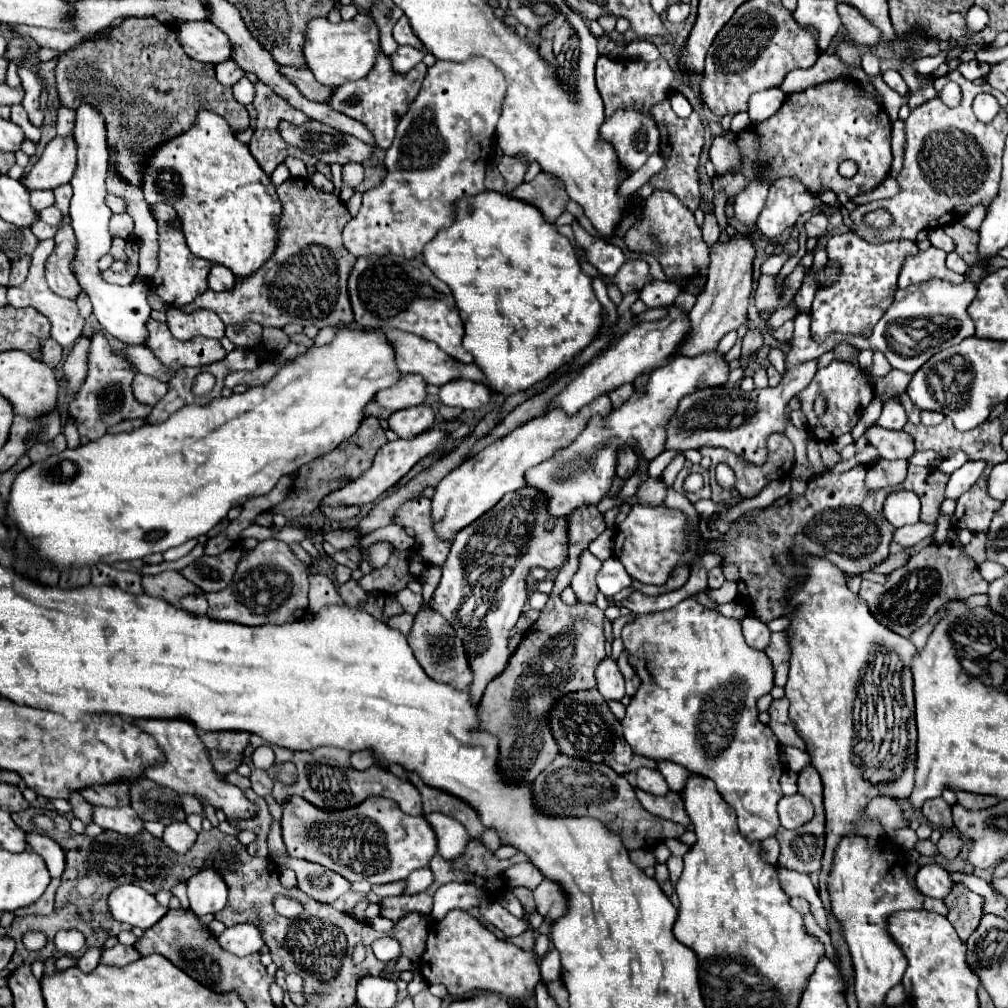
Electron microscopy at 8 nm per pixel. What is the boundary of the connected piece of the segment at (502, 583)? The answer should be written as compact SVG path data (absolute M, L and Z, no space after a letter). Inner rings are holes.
M526 489L506 495L494 511L488 511L478 523L472 523L472 527L466 527L456 535L442 567L440 585L426 605L444 615L454 631L458 631L458 639L466 643L474 673L470 685L470 699L474 703L482 699L486 685L504 671L506 661L512 655L508 649L508 631L516 625L526 607L526 577L530 567L538 565L552 571L562 567L568 557L566 519L554 519L556 527L548 533L544 523L550 519L554 517L548 515L546 497L542 497L540 491L532 489L532 497L528 497ZM506 519L514 519L516 525L510 525L510 521L506 523Z

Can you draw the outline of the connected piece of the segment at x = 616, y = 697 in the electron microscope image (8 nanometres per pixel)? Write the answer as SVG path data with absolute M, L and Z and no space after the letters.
M606 657L596 671L596 681L598 681L598 691L606 701L622 701L624 697L624 677L618 671L618 665Z

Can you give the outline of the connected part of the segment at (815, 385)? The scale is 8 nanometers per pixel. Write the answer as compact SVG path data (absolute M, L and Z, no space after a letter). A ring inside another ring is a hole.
M832 361L828 367L822 367L822 369L814 375L812 383L810 383L804 391L800 391L796 397L798 397L800 403L802 403L802 411L804 411L806 423L808 423L808 433L812 435L812 439L832 443L832 441L838 439L840 435L852 431L852 427L854 427L854 423L856 423L856 421L854 421L854 411L860 409L860 417L862 417L862 413L864 413L864 409L868 407L868 403L872 401L874 393L872 393L872 385L870 385L870 381L868 381L868 373L864 373L864 371L858 373L858 369L856 369L852 363ZM818 393L824 393L826 399L828 399L828 411L826 411L826 415L822 415L822 417L816 417L816 413L814 413L814 409L812 409L814 397L816 397Z

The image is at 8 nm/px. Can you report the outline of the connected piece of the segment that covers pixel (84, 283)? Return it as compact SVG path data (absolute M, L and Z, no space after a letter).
M78 107L74 141L78 149L78 167L74 179L70 181L74 187L74 197L70 201L70 217L72 229L76 233L76 255L72 261L74 277L80 283L80 289L90 297L94 305L94 315L100 321L102 329L116 337L126 345L146 345L148 329L146 323L150 319L150 305L146 301L148 287L144 283L132 283L130 287L110 285L100 277L98 259L110 251L112 235L108 233L108 221L112 211L106 207L106 171L108 171L108 147L106 147L106 131L102 127L102 119L98 119L98 111L90 111L90 107Z

